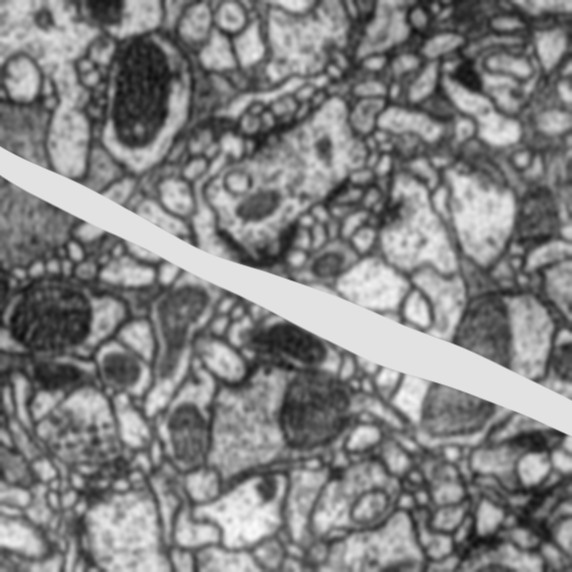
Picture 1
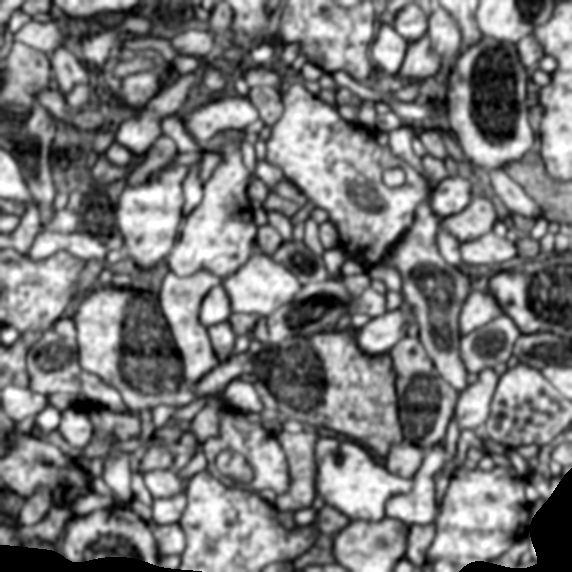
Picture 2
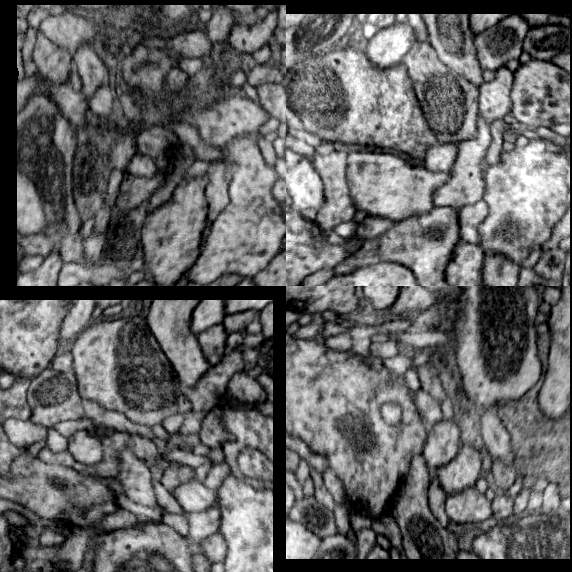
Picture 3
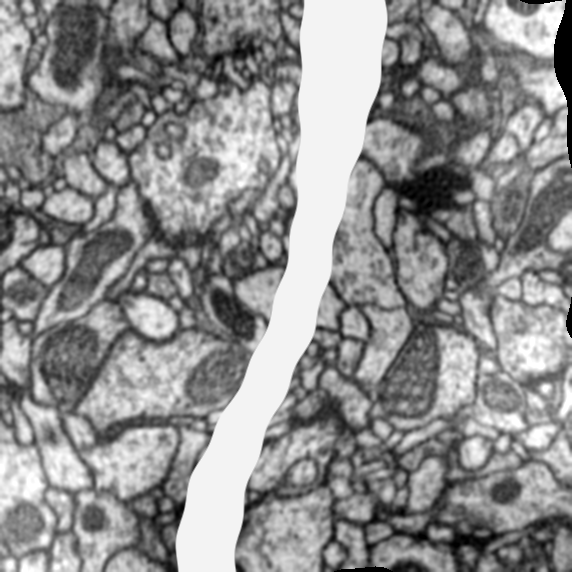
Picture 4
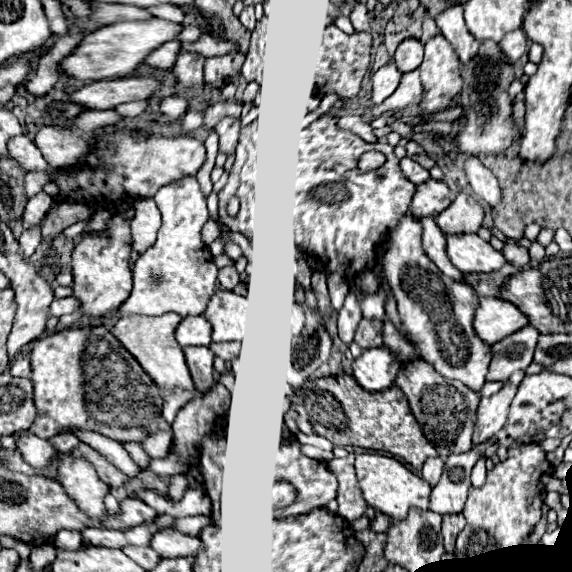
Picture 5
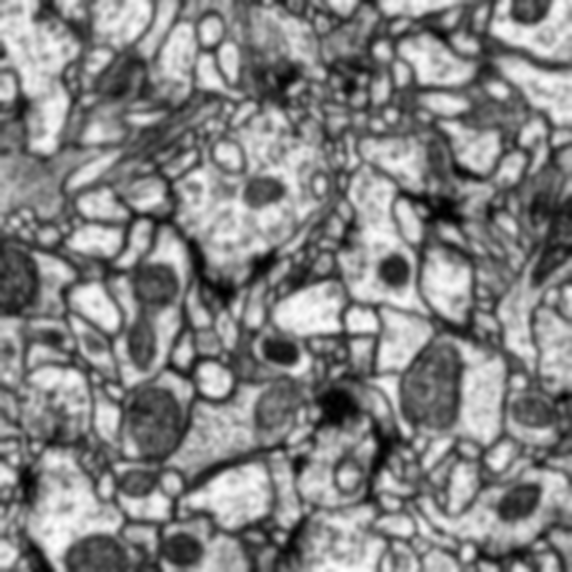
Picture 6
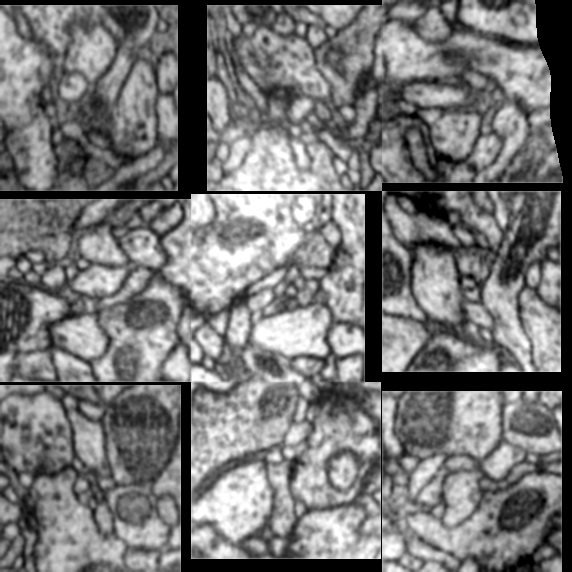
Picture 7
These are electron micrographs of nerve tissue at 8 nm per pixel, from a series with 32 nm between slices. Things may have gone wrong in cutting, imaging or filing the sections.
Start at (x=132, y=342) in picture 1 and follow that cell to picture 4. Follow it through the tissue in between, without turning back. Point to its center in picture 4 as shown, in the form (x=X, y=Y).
(x=44, y=261)

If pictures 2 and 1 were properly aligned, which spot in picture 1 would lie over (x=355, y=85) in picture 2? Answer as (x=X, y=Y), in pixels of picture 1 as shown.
(x=280, y=88)

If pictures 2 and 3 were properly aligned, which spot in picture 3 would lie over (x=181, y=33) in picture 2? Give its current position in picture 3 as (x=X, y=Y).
(x=185, y=32)

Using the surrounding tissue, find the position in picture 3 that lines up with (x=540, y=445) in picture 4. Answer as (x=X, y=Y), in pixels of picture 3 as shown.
(x=18, y=437)

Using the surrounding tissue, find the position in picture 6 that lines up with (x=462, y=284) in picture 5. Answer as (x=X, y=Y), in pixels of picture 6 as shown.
(x=117, y=274)

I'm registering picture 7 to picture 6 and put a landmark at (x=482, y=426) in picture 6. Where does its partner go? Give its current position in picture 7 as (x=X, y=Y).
(x=479, y=439)

